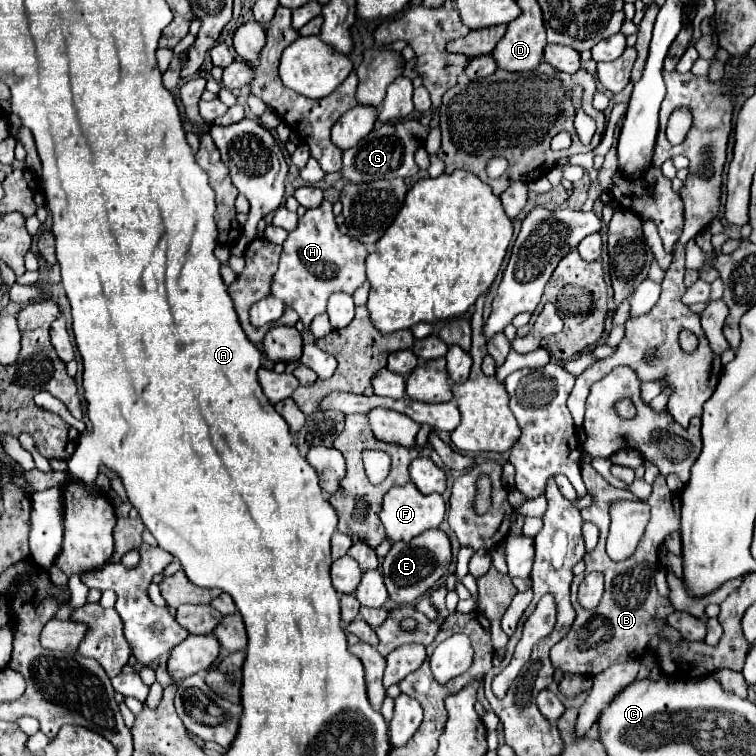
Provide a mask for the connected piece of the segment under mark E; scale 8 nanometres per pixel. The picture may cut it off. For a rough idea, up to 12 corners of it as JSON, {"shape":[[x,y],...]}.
{"shape":[[438,527],[394,543],[382,563],[390,599],[416,603],[448,575]]}

